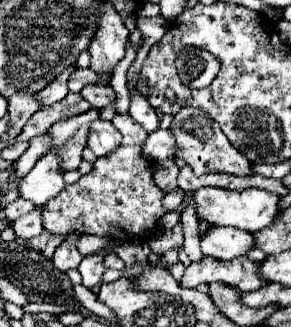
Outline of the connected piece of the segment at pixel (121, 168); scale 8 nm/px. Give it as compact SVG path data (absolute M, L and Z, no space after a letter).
M114 114L112 124L122 132L120 146L112 154L98 158L90 174L70 184L70 192L62 190L44 206L42 218L46 230L62 236L92 234L116 240L148 238L158 228L158 220L168 212L162 206L164 192L154 182L156 164L142 156L142 142L148 132L136 124L130 114Z

